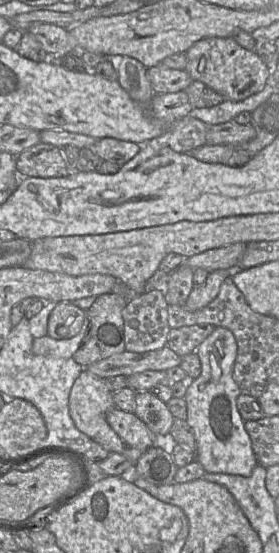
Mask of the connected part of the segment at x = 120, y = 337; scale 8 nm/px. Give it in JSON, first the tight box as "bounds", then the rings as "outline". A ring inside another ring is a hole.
{"bounds":[72,291,127,367],"outline":[[[119,291],[102,294],[88,309],[88,331],[72,356],[82,367],[125,351],[122,311],[127,298]]]}

